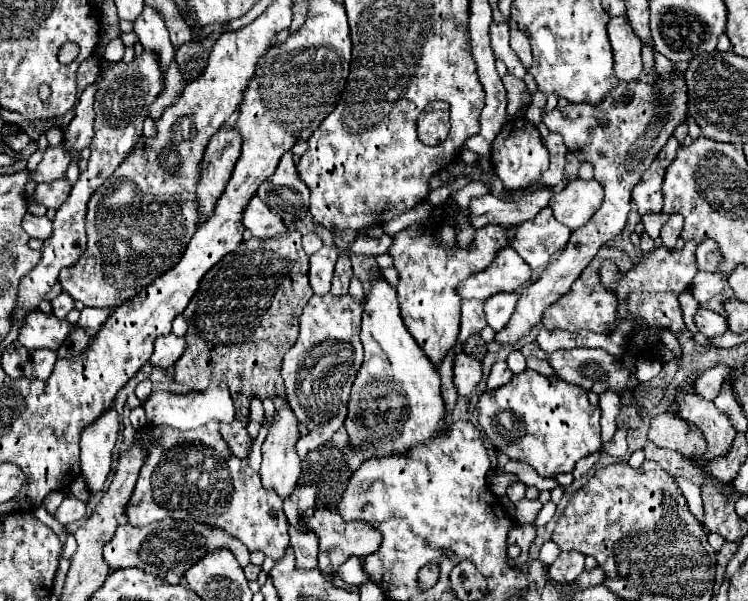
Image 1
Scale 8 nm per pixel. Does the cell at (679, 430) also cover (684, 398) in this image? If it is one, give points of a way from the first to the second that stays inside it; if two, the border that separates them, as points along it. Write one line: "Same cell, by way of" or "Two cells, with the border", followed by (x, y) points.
Two cells, with the border (674, 413), (682, 417), (683, 420), (689, 421), (691, 424), (694, 424), (695, 428), (698, 428), (699, 432), (702, 432), (703, 436), (706, 439)

